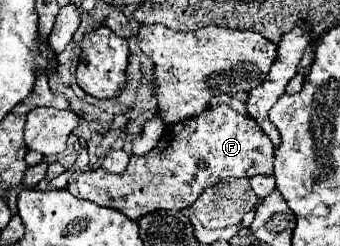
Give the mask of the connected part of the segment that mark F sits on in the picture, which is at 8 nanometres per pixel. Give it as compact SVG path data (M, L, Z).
M216 104L208 106L202 114L192 116L188 120L182 120L178 124L170 124L164 136L160 138L158 146L152 148L144 156L132 156L128 168L122 174L110 174L104 168L98 170L88 170L78 174L74 180L68 182L68 190L82 200L96 202L98 206L114 208L128 216L130 220L138 220L148 212L154 210L182 210L192 206L198 196L218 184L224 178L252 178L256 174L272 174L274 170L274 148L268 136L256 128L256 122L252 122L250 116L244 116L230 108L228 104Z

